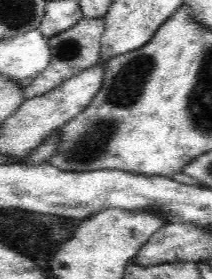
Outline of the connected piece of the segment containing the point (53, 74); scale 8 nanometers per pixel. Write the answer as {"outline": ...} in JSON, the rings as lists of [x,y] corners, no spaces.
{"outline":[[[84,17],[78,24],[71,28],[67,28],[55,36],[51,36],[48,40],[48,45],[51,51],[51,60],[49,66],[37,76],[35,80],[29,84],[28,87],[24,88],[23,96],[24,98],[35,98],[36,96],[41,96],[57,88],[59,84],[63,84],[65,80],[69,80],[73,74],[77,72],[83,72],[87,68],[93,68],[101,58],[100,51],[100,40],[104,33],[104,18],[101,19],[91,19]]]}

